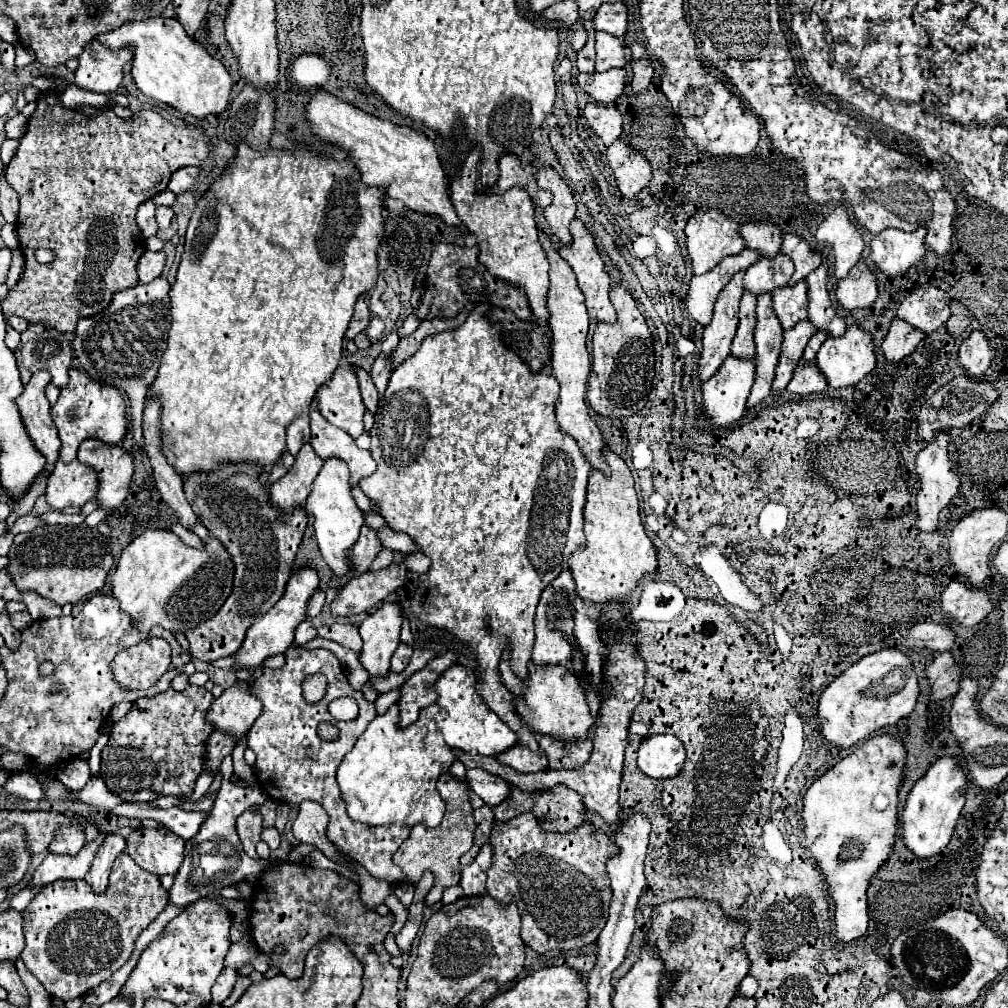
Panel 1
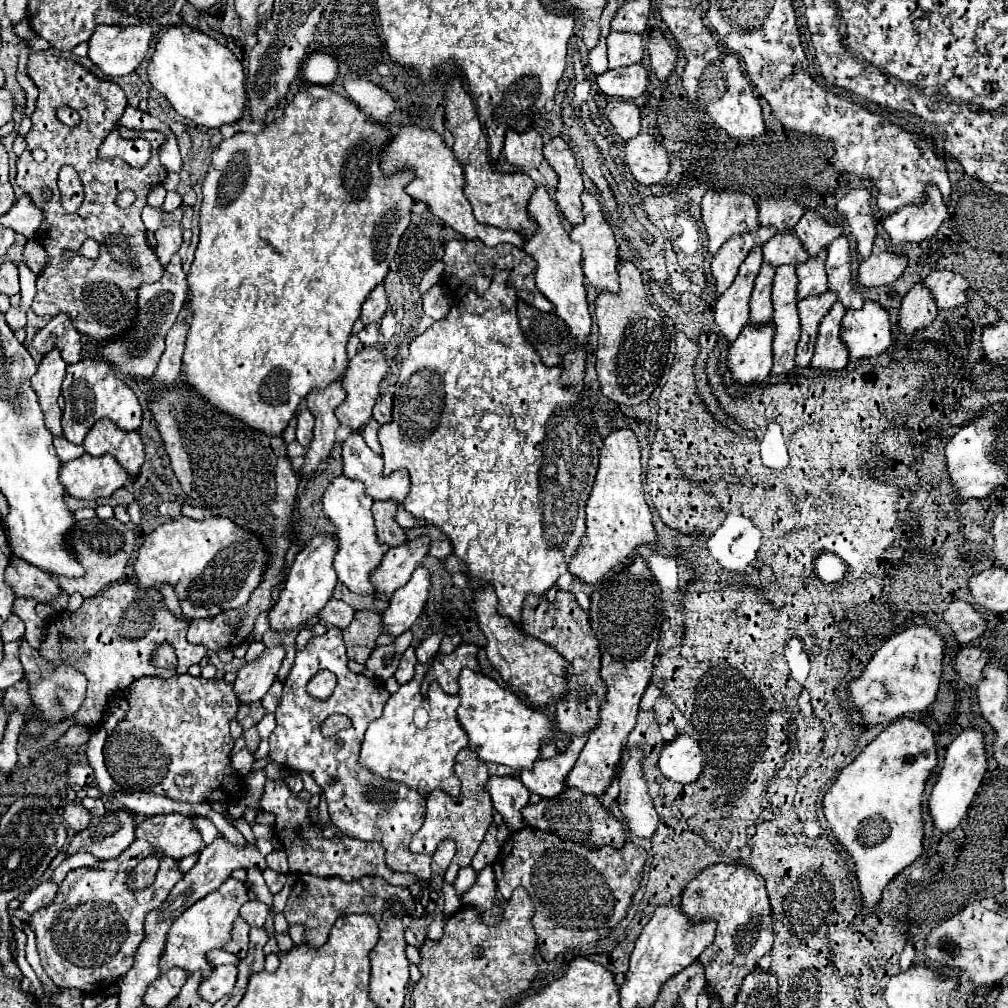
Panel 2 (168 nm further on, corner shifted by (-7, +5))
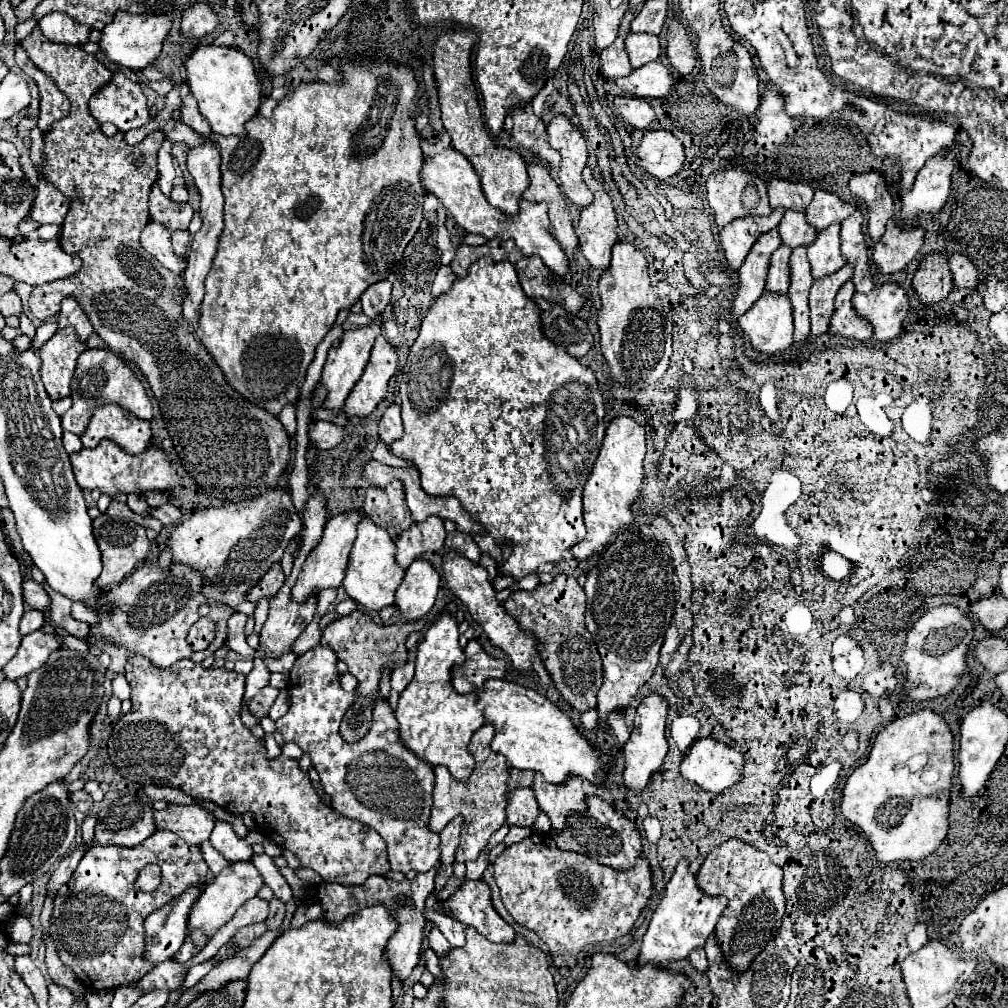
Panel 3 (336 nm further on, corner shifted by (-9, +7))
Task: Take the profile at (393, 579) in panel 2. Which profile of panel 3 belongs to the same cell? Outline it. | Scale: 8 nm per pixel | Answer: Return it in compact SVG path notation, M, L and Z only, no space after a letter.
M428 517L422 523L414 523L408 531L404 531L396 539L396 563L402 569L408 569L408 565L418 559L426 551L440 551L444 547L444 521L440 517Z

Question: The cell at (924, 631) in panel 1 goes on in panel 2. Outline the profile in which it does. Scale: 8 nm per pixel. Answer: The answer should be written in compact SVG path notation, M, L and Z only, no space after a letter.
M952 601L952 605L948 605L948 609L944 611L944 623L952 629L954 639L960 645L972 643L986 629L986 621L980 611L976 611L966 601Z

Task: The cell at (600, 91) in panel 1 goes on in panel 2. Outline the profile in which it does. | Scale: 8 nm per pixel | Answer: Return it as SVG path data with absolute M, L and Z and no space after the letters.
M634 63L630 67L608 69L606 73L596 75L596 83L602 93L620 99L636 99L648 87L648 71L644 65Z

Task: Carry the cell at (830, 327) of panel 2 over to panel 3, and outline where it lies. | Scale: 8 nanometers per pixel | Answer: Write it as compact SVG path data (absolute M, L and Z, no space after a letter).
M848 281L836 295L836 313L830 323L830 333L866 341L868 337L872 337L872 327L866 319L860 319L860 315L852 311L852 295L854 295L854 283Z

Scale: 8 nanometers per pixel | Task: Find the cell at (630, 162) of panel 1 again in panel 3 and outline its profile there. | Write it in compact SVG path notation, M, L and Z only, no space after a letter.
M646 131L640 145L638 145L638 155L644 167L650 167L650 173L658 179L668 179L676 175L684 163L684 145L670 133L670 131Z

